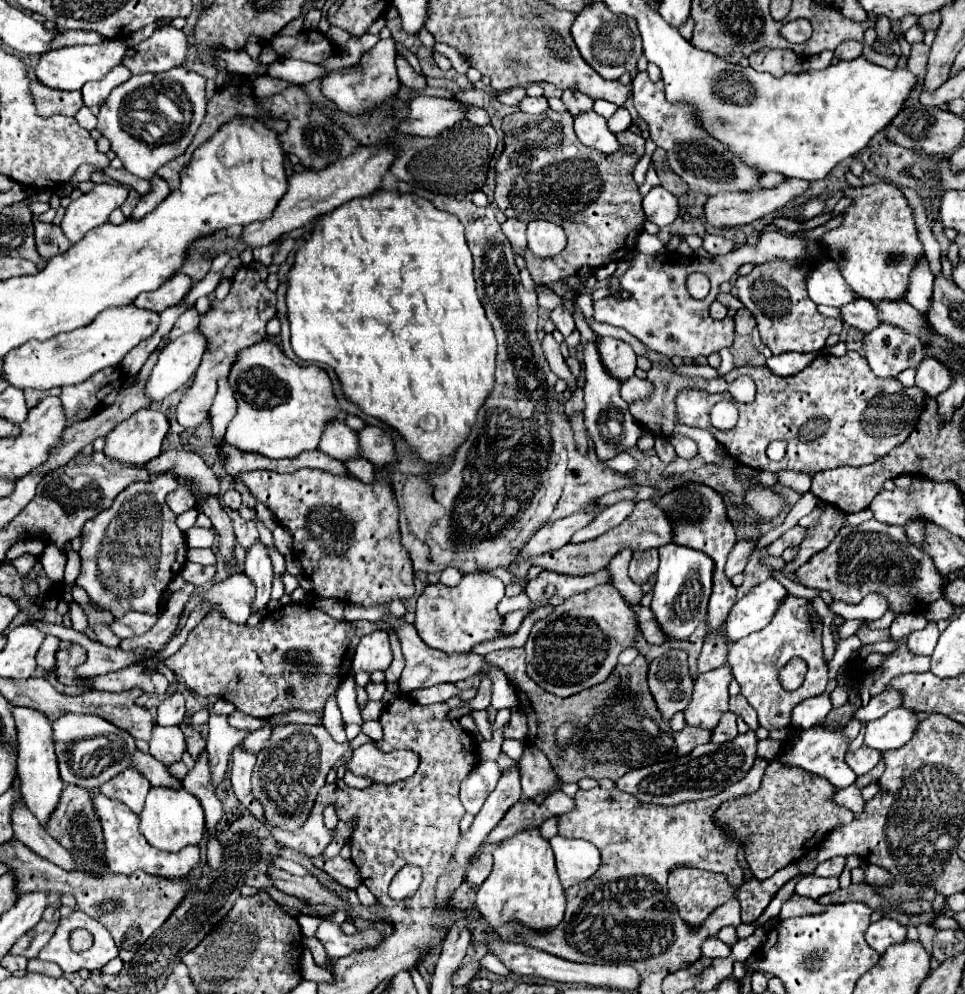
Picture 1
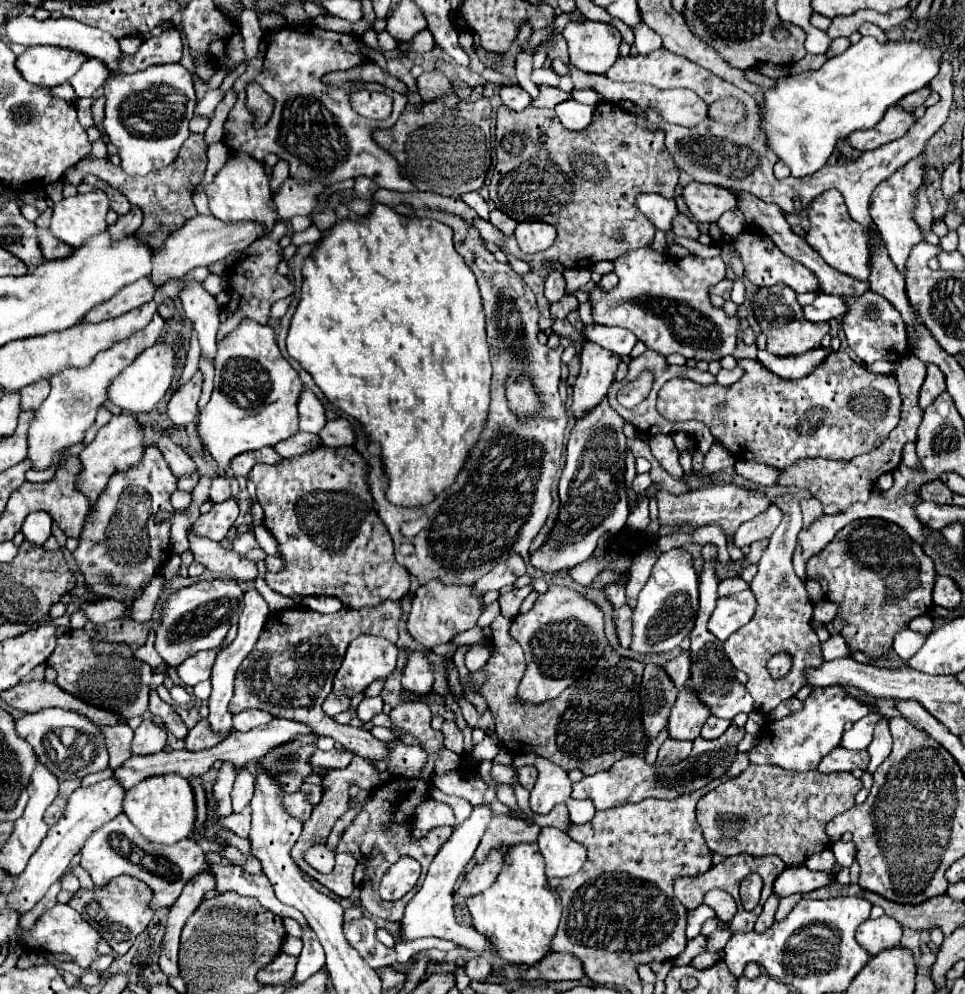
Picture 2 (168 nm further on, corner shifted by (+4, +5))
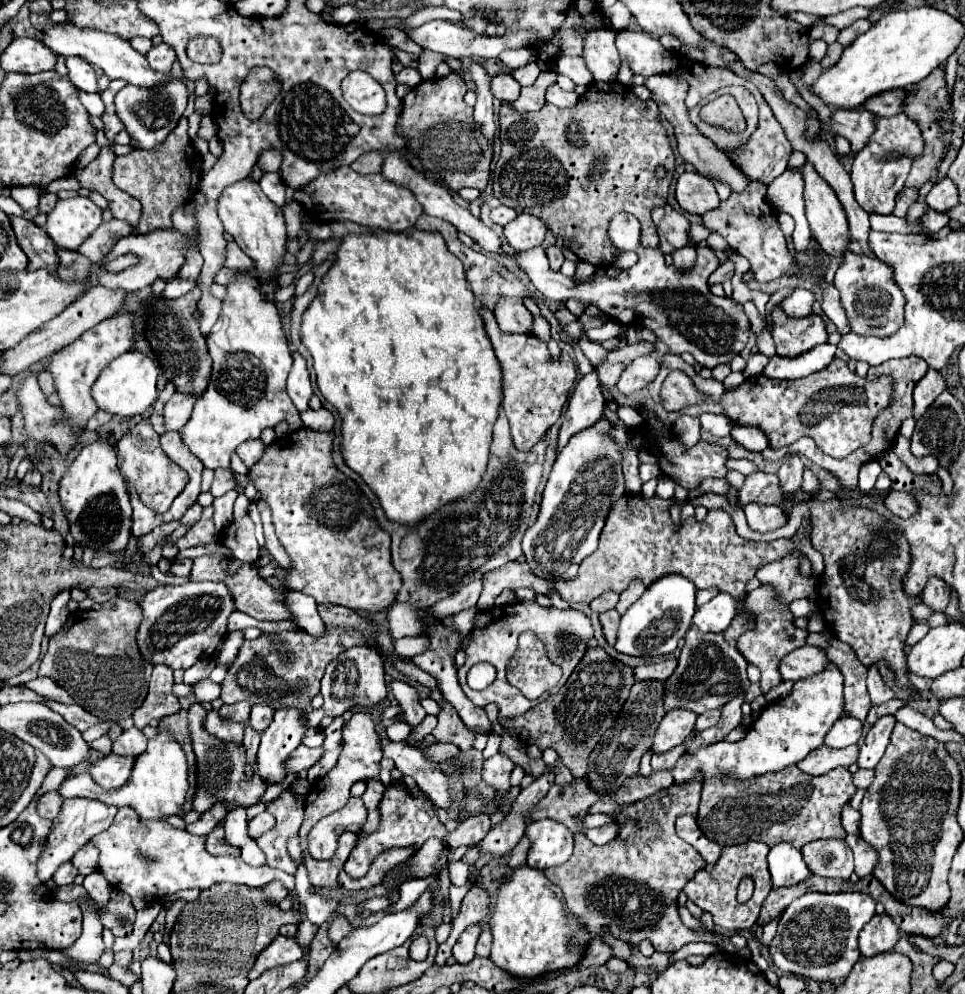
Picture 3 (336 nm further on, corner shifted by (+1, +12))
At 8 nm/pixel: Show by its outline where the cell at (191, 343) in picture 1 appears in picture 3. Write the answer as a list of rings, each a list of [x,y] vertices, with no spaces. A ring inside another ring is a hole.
[[[133,350],[133,352],[125,352],[123,356],[115,358],[97,378],[95,386],[93,386],[93,398],[97,402],[97,406],[101,410],[107,410],[111,414],[119,414],[119,416],[139,416],[145,414],[147,408],[157,400],[159,392],[157,392],[157,380],[159,380],[161,368],[159,362],[149,358],[147,354]]]

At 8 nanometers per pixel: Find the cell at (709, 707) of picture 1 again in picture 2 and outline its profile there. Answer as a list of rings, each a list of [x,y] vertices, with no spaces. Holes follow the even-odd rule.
[[[682,689],[672,711],[670,711],[666,731],[672,739],[692,741],[700,735],[700,729],[708,717],[710,717],[708,707],[704,707],[696,699],[696,695]]]

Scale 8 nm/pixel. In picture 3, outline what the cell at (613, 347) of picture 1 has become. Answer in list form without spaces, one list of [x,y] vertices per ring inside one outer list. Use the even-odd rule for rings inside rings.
[[[593,370],[575,384],[575,390],[569,398],[569,406],[565,412],[565,420],[559,430],[559,448],[563,448],[575,432],[595,424],[601,418],[603,408],[605,398],[601,392],[601,382],[597,370]]]

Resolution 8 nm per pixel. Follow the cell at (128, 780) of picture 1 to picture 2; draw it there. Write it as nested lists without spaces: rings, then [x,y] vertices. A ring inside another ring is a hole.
[[[112,777],[106,779],[106,781],[94,783],[90,787],[78,787],[70,795],[68,805],[66,805],[60,821],[48,829],[48,835],[44,837],[42,845],[30,857],[26,871],[16,877],[16,891],[12,895],[8,895],[8,905],[12,909],[20,911],[20,913],[30,911],[38,903],[38,899],[44,897],[44,893],[48,891],[48,887],[54,881],[58,881],[68,871],[68,865],[70,865],[72,857],[76,853],[80,853],[80,849],[84,847],[86,839],[100,825],[112,821],[122,811],[122,799],[124,799],[124,789]]]

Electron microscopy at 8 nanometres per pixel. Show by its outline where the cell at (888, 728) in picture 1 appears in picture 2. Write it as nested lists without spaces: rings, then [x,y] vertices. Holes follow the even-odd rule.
[[[866,715],[860,721],[856,721],[848,731],[844,731],[840,747],[850,749],[850,751],[860,751],[866,749],[872,741],[872,733],[874,733],[874,725],[880,721],[878,715]]]

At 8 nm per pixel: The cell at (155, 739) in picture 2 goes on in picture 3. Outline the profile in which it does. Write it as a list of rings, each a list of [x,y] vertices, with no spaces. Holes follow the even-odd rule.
[[[129,728],[125,730],[115,742],[113,742],[113,754],[123,754],[123,756],[137,756],[139,752],[145,752],[147,748],[147,736],[139,728]]]

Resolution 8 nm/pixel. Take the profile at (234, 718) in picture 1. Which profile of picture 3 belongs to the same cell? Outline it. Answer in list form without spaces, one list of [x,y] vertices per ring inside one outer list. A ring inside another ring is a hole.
[[[253,706],[251,716],[247,720],[247,726],[251,726],[257,732],[263,732],[271,724],[271,716],[273,716],[273,708],[269,708],[269,706]]]

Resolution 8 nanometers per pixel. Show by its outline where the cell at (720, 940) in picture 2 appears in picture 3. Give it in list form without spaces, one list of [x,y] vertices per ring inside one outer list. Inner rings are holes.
[[[691,942],[691,944],[685,944],[681,950],[677,950],[677,952],[671,956],[671,962],[685,960],[685,958],[691,956],[691,954],[711,956],[711,954],[713,954],[713,944],[709,944],[709,942]]]

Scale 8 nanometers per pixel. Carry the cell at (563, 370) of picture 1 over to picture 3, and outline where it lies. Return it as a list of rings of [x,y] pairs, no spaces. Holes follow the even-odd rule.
[[[501,298],[495,306],[495,320],[503,332],[533,334],[533,316],[519,298]]]

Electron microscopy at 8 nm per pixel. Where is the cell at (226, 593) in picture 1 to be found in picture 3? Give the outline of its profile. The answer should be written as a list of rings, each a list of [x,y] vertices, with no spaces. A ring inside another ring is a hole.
[[[187,582],[183,586],[159,586],[145,594],[143,602],[143,622],[137,632],[137,644],[141,648],[141,656],[153,664],[167,664],[173,670],[191,668],[197,660],[209,660],[215,656],[215,650],[223,636],[227,634],[227,618],[235,612],[235,600],[231,600],[231,592],[227,584],[219,582]]]

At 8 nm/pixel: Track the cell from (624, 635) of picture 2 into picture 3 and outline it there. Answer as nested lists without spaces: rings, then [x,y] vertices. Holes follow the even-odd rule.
[[[607,610],[607,612],[603,612],[599,618],[601,618],[601,624],[603,624],[605,638],[607,638],[607,642],[613,646],[613,644],[615,644],[617,630],[619,630],[619,620],[621,620],[621,614],[619,614],[617,610]]]

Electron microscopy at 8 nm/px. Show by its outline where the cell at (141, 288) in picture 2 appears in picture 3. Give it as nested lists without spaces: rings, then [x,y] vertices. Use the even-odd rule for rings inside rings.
[[[97,284],[95,288],[91,286],[85,296],[81,296],[79,300],[75,300],[71,306],[67,306],[63,310],[63,314],[55,316],[53,320],[49,320],[47,324],[39,326],[35,332],[31,332],[31,336],[27,336],[23,342],[19,342],[15,348],[9,348],[7,352],[3,352],[3,364],[1,364],[1,374],[9,374],[15,376],[17,372],[29,368],[31,364],[51,356],[53,352],[65,348],[67,344],[75,342],[83,332],[87,332],[89,328],[93,328],[95,324],[99,324],[105,318],[111,318],[123,304],[129,292],[123,290],[113,290],[113,288],[103,288],[101,284]]]

